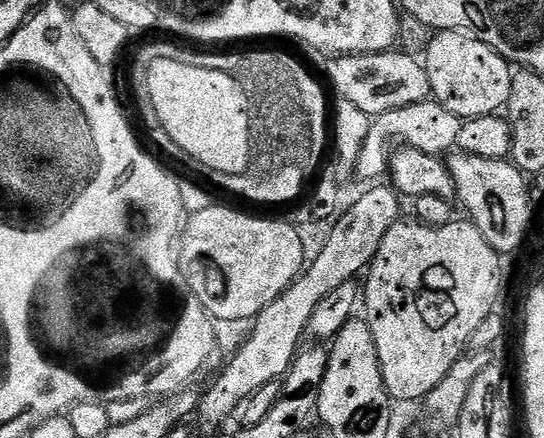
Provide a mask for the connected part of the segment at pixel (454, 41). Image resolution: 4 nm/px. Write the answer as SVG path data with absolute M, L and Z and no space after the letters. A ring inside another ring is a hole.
M443 31L430 35L429 45L423 49L423 63L432 99L462 121L500 113L509 103L513 81L509 61L474 36Z

